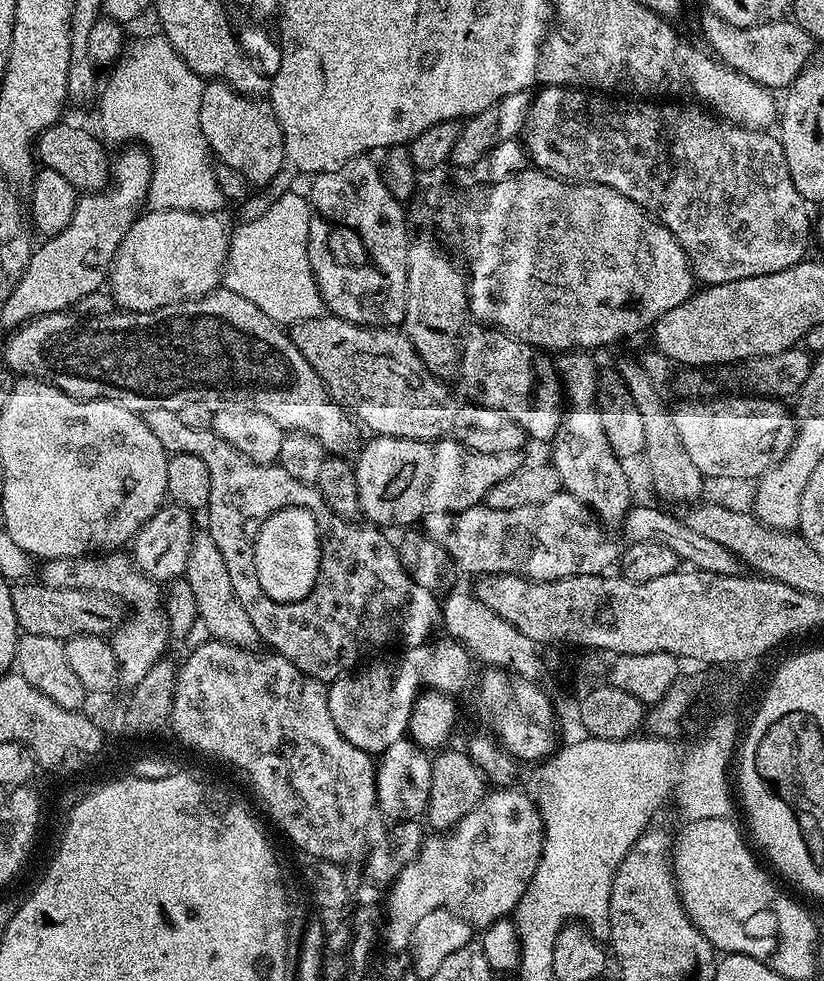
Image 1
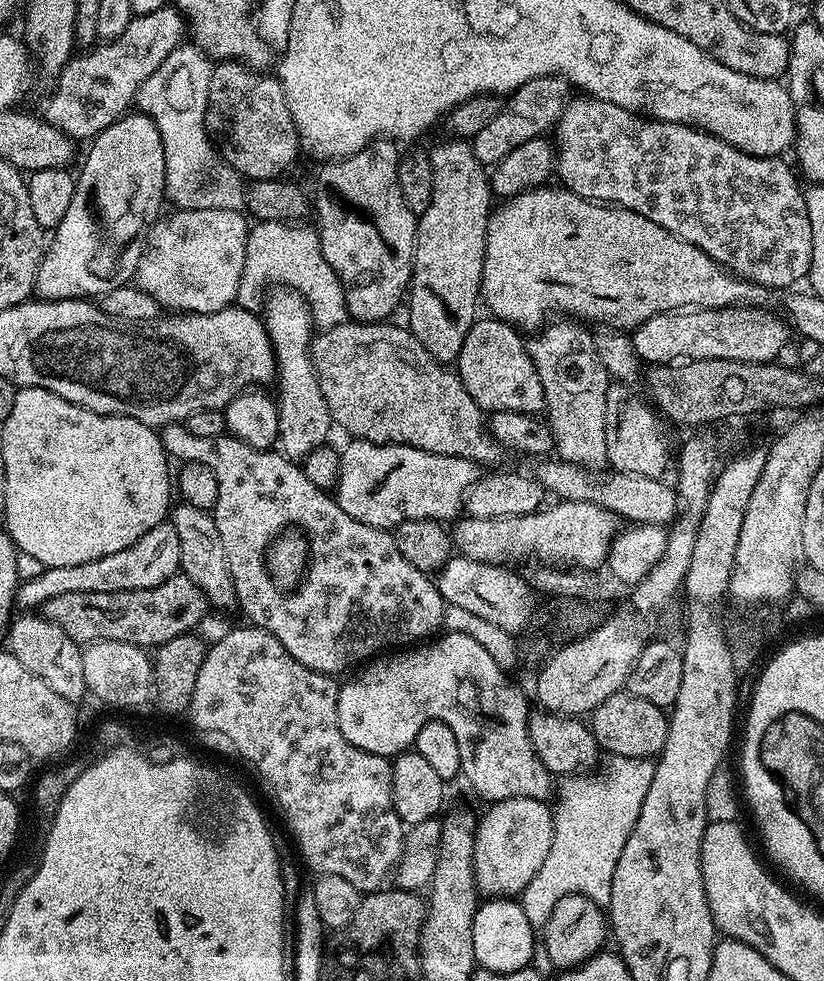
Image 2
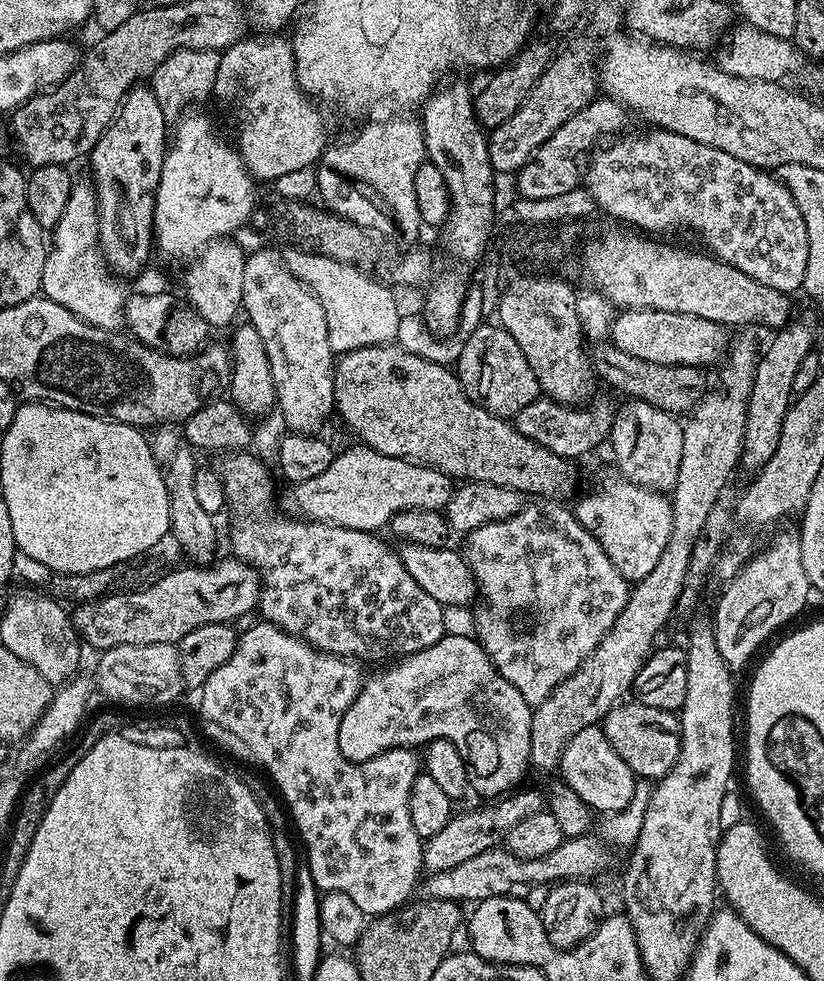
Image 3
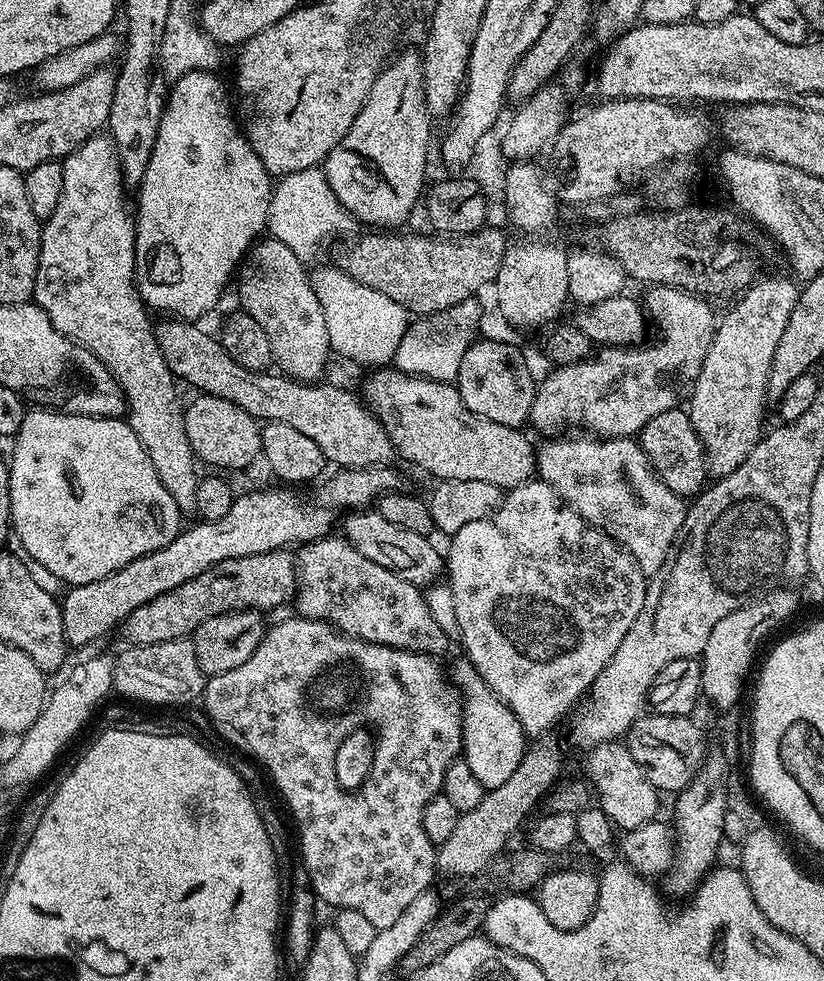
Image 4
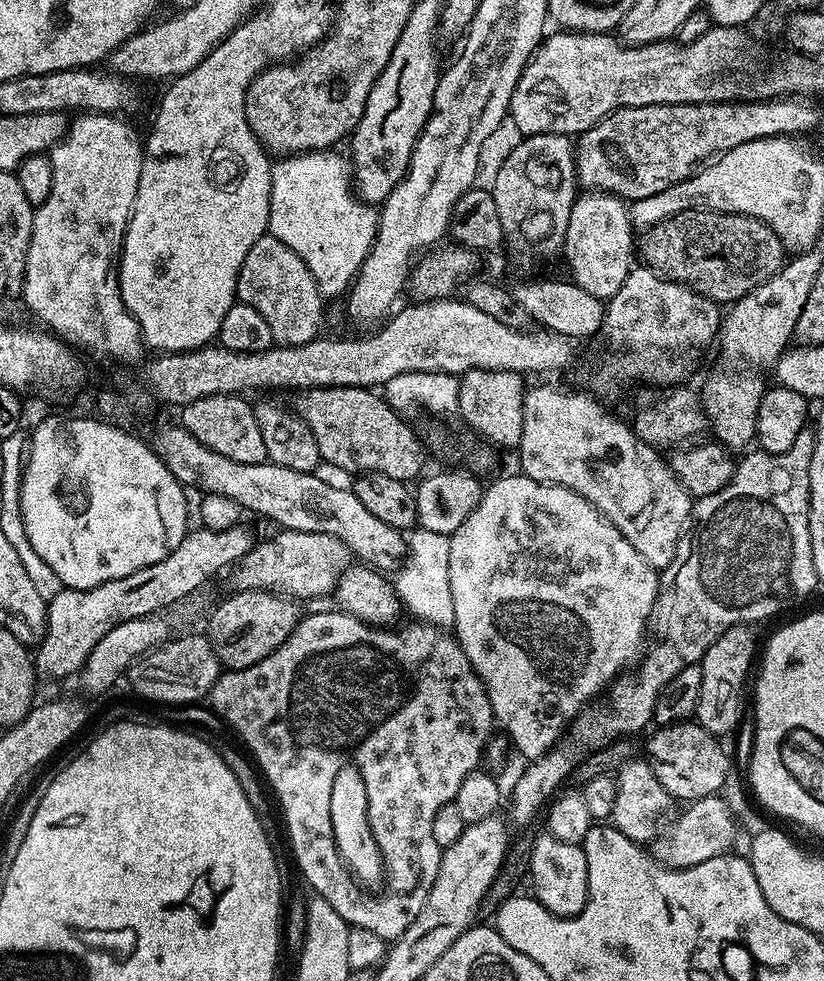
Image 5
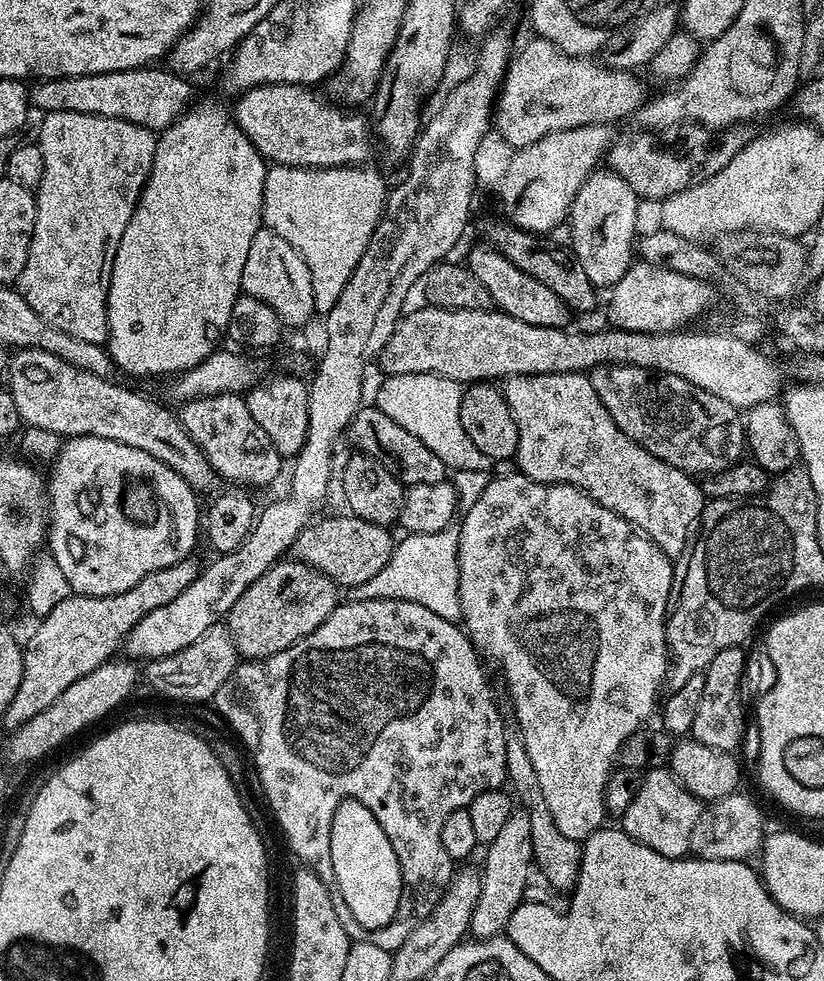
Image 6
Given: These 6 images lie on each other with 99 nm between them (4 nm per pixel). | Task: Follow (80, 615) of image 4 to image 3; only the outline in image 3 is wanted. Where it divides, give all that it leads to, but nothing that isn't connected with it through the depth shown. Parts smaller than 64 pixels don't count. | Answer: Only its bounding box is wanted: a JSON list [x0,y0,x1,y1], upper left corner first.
[291,446,454,533]

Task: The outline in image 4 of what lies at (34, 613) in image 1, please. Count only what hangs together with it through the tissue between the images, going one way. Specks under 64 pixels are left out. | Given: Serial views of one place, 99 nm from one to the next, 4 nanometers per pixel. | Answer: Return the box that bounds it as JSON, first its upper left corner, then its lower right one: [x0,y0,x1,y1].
[122,550,296,646]

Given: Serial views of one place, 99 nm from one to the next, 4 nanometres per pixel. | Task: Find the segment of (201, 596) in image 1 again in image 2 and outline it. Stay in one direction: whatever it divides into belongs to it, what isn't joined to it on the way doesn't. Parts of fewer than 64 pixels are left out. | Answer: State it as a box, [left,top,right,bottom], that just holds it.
[170,502,237,608]

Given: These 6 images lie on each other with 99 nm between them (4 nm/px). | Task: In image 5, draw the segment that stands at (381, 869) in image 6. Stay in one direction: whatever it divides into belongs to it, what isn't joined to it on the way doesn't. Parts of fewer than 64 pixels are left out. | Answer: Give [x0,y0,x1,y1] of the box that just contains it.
[330,763,384,885]

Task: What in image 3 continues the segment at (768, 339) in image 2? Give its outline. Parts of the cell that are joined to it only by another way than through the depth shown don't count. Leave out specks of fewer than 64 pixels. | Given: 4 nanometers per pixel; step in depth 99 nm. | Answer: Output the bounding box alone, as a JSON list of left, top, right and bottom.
[610,308,730,369]

